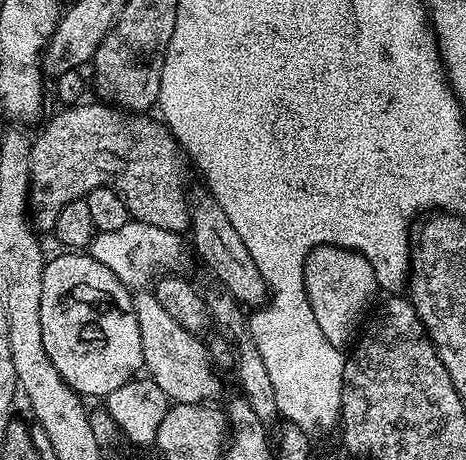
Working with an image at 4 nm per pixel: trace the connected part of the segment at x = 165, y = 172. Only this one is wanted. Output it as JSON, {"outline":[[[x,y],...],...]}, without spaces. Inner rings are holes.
{"outline":[[[87,102],[59,109],[40,124],[41,132],[32,140],[29,197],[34,228],[52,232],[63,205],[85,198],[96,187],[109,187],[121,194],[136,222],[184,232],[191,223],[191,203],[185,200],[183,152],[169,128],[156,118],[145,119],[149,117],[121,123],[119,112]]]}

